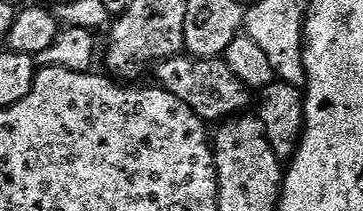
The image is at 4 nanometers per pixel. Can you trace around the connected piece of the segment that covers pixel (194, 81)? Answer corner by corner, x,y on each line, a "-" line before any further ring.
180,53
160,62
155,69
158,86
185,101
185,105
189,105
189,109
193,109
204,121
222,121
232,115
242,115
250,108
247,107
250,103
252,106
252,92
233,74
233,69
229,69
226,58
196,59
194,55

